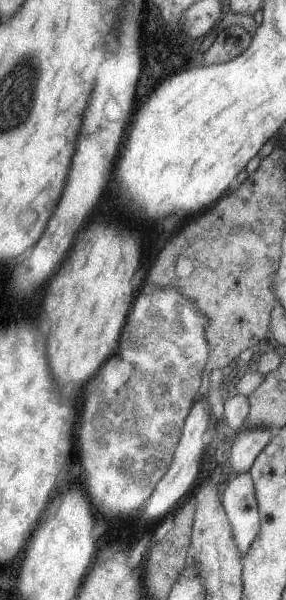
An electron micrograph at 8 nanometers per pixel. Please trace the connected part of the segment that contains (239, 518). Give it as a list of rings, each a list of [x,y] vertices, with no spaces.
[[[249,471],[224,477],[222,503],[228,516],[236,547],[246,553],[261,533],[261,513],[256,487]]]

